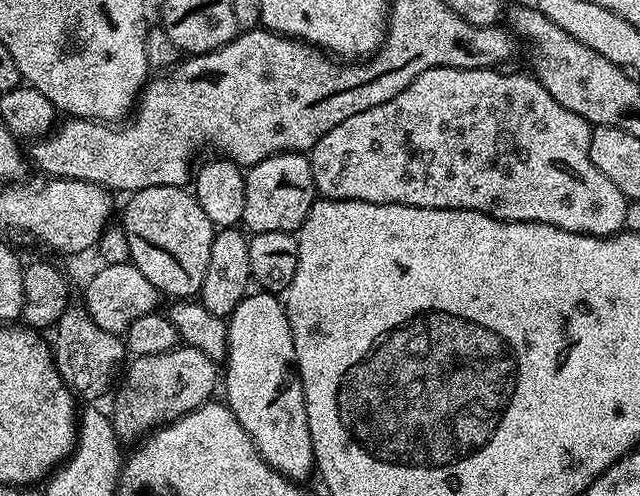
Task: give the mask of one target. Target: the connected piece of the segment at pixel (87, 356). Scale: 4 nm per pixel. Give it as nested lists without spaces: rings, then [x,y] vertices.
[[[72,303],[67,307],[58,324],[55,324],[54,333],[56,337],[52,339],[52,350],[62,379],[71,390],[77,392],[81,400],[84,398],[88,403],[97,402],[96,399],[113,388],[121,374],[128,355],[125,342],[96,325],[80,303]]]

